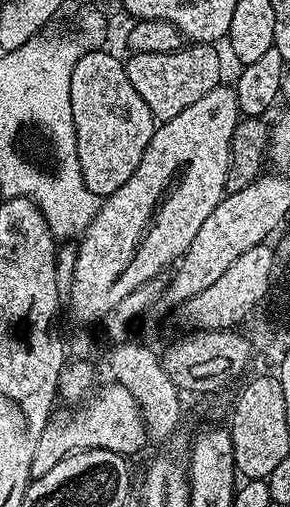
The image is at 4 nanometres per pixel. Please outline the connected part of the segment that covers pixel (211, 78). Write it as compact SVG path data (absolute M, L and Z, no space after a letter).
M191 43L169 55L153 55L152 53L131 53L125 61L129 75L129 83L141 99L145 99L145 107L154 115L156 122L162 123L173 119L173 115L181 115L185 107L197 103L208 91L213 91L221 84L219 77L223 73L223 61L214 44Z

